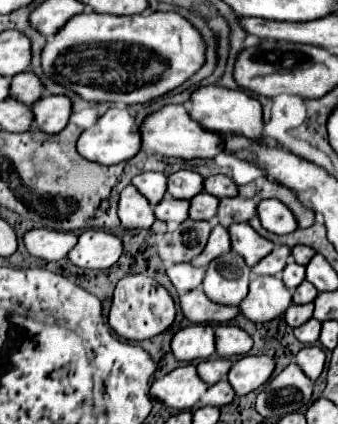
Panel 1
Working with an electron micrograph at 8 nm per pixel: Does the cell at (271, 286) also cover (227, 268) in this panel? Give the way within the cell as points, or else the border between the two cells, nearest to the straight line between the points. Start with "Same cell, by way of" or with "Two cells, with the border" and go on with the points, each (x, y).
Two cells, with the border (240, 306), (241, 301), (243, 301), (243, 299), (247, 296), (250, 280), (252, 277)

